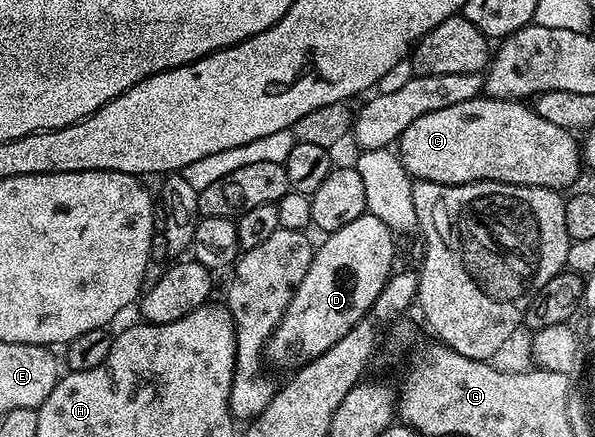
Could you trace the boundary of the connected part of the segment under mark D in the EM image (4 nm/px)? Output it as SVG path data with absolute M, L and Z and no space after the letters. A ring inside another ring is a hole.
M364 214L361 218L349 222L349 226L341 226L341 230L326 233L324 240L327 241L320 248L318 245L314 249L309 270L305 270L305 278L301 278L301 286L295 291L281 322L275 327L275 333L267 342L266 359L270 363L272 360L279 368L294 370L306 364L308 360L325 354L334 344L341 342L341 338L345 338L345 334L349 334L349 330L353 330L353 326L360 324L370 312L373 302L377 302L381 290L396 267L396 233L376 216Z

